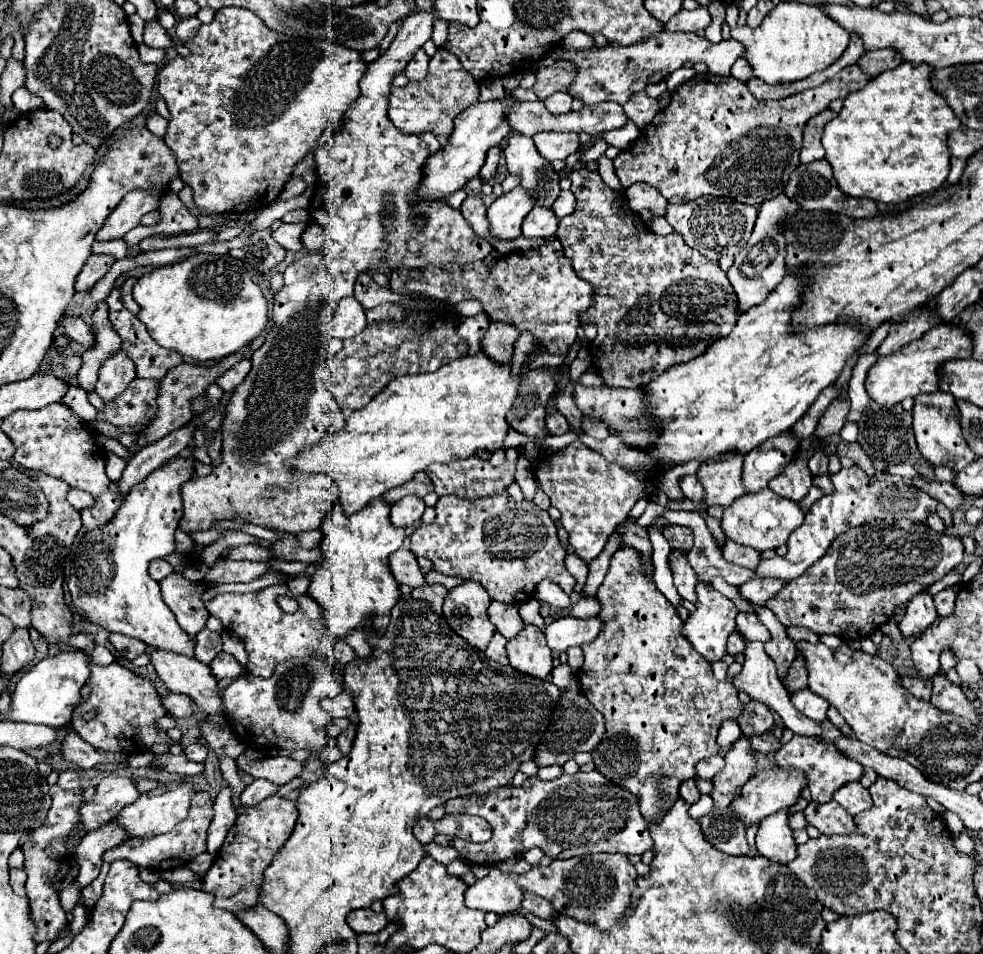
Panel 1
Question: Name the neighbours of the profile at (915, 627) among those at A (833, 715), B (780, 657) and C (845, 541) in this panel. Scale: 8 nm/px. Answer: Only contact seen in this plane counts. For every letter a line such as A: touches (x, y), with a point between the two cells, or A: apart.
A: apart
B: apart
C: touches (914, 596)

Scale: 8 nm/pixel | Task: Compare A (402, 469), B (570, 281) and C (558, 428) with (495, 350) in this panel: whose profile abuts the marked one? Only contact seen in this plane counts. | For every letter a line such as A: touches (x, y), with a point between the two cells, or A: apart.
A: touches (494, 358)
B: touches (507, 322)
C: apart

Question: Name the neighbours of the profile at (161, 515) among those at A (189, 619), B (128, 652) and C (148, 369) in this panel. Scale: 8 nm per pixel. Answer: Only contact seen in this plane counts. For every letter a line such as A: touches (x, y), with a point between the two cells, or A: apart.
A: touches (173, 613)
B: touches (132, 637)
C: apart

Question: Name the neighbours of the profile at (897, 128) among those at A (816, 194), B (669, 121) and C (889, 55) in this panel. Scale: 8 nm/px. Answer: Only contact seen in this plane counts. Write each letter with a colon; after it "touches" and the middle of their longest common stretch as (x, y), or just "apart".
A: touches (841, 189)
B: touches (857, 90)
C: touches (887, 69)

